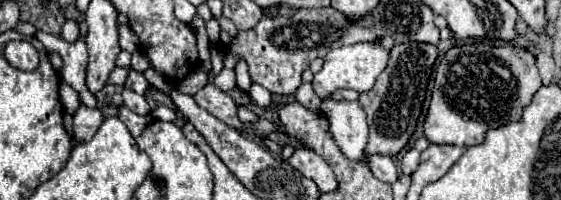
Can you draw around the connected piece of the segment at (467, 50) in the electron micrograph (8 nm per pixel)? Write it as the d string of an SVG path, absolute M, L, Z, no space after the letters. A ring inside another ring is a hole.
M482 41L462 43L446 51L436 69L430 109L424 121L424 137L430 143L438 145L458 145L470 147L484 141L484 135L492 127L502 127L510 121L520 121L522 109L532 101L534 93L542 87L542 79L538 75L538 67L534 63L534 55L528 49L516 45L486 45Z

